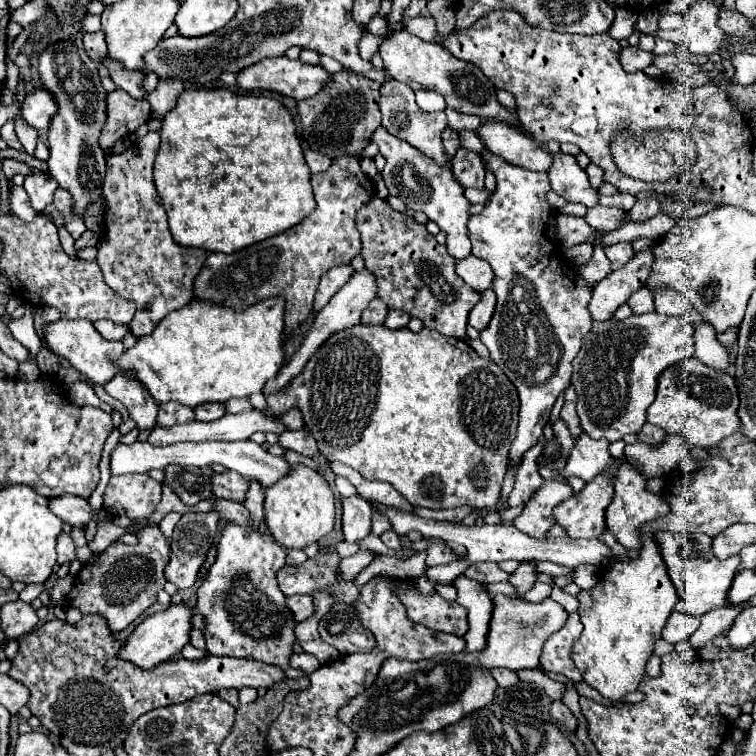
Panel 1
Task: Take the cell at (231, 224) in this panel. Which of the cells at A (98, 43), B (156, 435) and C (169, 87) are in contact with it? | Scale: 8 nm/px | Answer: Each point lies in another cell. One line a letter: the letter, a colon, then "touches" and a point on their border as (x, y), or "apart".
A: apart
B: apart
C: touches (175, 104)

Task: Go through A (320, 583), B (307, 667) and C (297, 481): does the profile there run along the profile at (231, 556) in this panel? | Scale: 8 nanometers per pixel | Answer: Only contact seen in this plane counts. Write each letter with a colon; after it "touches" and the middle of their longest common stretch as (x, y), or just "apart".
A: touches (277, 580)
B: touches (294, 667)
C: touches (277, 542)

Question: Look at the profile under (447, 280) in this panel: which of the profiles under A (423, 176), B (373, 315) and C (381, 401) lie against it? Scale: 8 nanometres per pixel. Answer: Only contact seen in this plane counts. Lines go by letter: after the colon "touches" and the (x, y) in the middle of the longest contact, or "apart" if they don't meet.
A: touches (450, 254)
B: touches (383, 302)
C: touches (443, 334)

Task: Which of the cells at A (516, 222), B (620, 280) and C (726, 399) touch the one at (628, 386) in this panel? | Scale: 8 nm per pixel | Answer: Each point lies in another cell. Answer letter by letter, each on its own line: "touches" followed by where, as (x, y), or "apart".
A: touches (578, 351)
B: touches (603, 320)
C: touches (657, 383)

